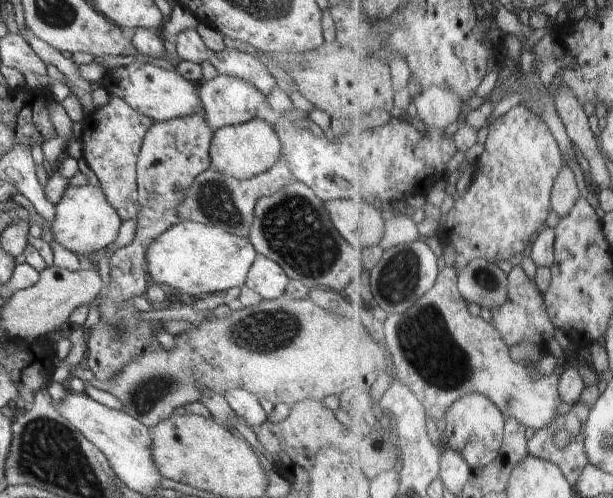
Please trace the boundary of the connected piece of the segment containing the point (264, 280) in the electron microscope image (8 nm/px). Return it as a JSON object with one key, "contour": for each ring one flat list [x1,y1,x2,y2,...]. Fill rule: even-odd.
{"contour":[[258,254,247,273,245,285,257,291,264,300,273,300,281,297,288,280,289,277,278,263]]}

